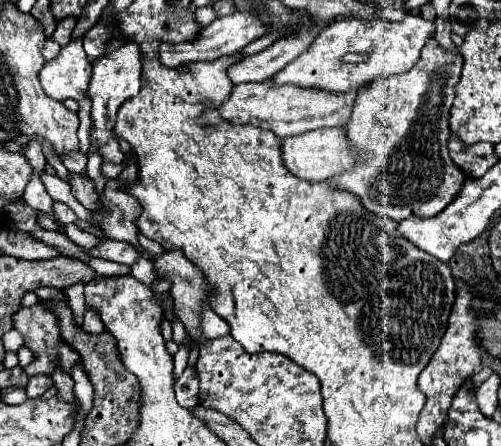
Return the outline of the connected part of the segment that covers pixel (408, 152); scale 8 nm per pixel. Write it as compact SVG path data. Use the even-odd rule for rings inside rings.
M429 40L421 52L421 60L405 74L381 76L367 90L357 94L353 114L345 124L345 136L349 146L359 154L359 160L351 170L341 172L339 176L329 178L327 182L333 188L355 194L363 208L373 214L387 216L395 222L401 222L409 216L435 216L443 210L459 192L465 176L449 156L449 110L455 98L455 86L459 84L463 68L461 54L445 52L435 40Z

